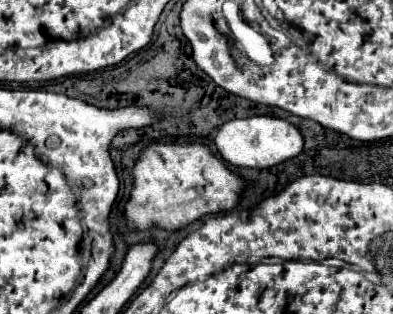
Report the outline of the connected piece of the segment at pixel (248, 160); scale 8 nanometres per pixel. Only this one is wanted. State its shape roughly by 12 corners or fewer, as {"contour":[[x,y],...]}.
{"contour":[[232,120],[214,138],[238,168],[270,168],[302,152],[296,126]]}

